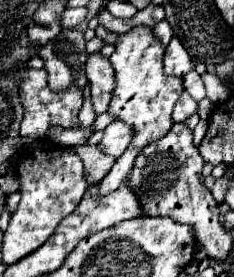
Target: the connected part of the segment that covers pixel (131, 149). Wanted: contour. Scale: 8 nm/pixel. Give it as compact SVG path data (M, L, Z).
M146 26L132 28L126 34L120 34L116 40L116 50L110 56L110 64L114 68L116 88L112 92L112 100L108 106L108 114L116 116L124 124L132 126L132 142L124 150L120 158L116 158L110 174L102 178L98 184L98 194L110 194L114 192L130 174L136 156L142 152L146 144L152 140L162 138L162 134L168 134L172 122L172 110L176 100L182 94L182 78L178 76L166 76L162 72L162 58L164 58L164 46L154 38L152 30Z

